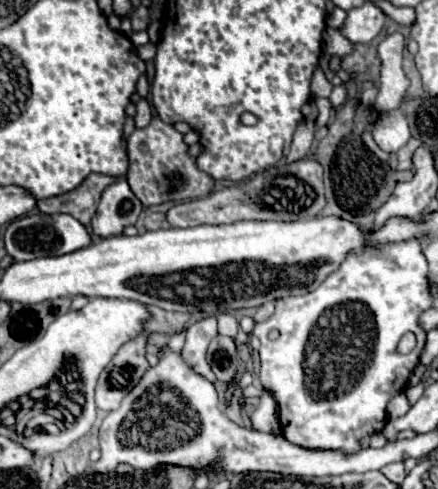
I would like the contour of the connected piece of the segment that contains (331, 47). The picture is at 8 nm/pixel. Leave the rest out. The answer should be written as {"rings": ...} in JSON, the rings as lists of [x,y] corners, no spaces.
{"rings":[[[326,26],[322,32],[322,52],[324,54],[336,54],[336,56],[344,58],[346,54],[352,52],[352,44],[344,36],[340,36],[338,30]]]}

